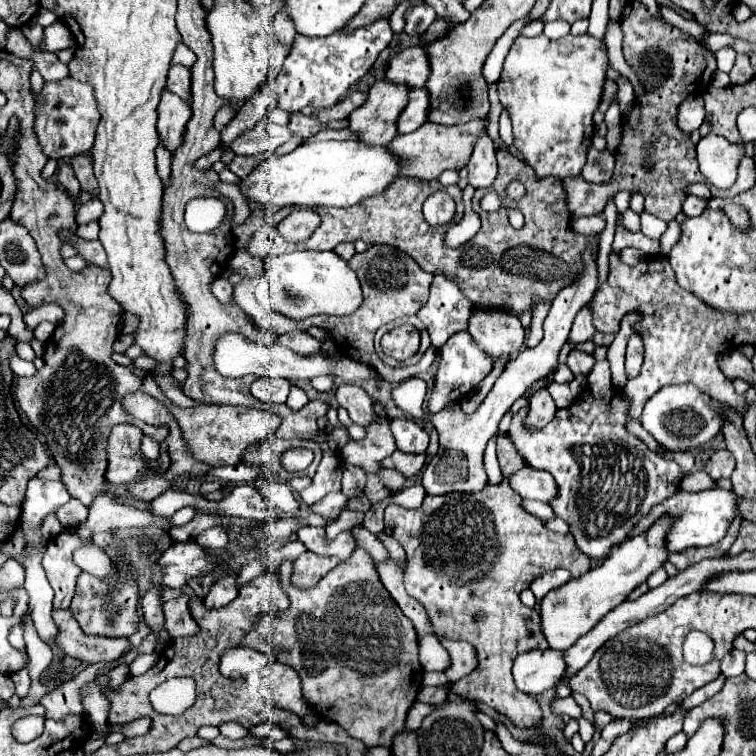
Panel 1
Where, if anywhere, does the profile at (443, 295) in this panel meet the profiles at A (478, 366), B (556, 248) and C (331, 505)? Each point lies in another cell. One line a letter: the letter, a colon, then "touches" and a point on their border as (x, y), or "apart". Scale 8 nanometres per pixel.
A: touches (450, 338)
B: touches (458, 287)
C: apart

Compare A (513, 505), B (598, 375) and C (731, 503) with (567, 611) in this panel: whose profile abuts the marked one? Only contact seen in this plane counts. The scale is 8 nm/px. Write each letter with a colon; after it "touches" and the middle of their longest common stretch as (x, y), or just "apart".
A: touches (541, 629)
B: touches (612, 549)
C: touches (655, 523)

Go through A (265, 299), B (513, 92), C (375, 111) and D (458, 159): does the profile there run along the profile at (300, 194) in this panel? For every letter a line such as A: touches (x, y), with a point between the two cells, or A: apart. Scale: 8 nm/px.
A: apart
B: apart
C: touches (371, 143)
D: touches (395, 158)

